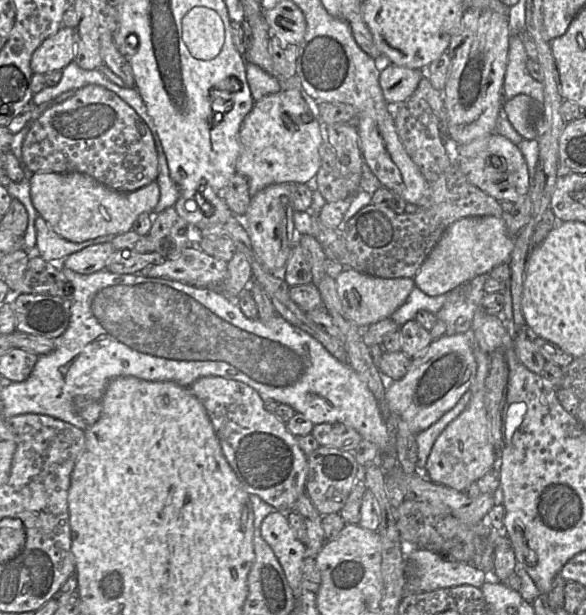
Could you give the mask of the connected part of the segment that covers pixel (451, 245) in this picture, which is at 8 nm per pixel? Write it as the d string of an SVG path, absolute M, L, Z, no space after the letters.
M495 216L464 217L451 224L422 263L415 285L429 296L439 296L494 267L509 262L515 238L508 234L505 221Z

